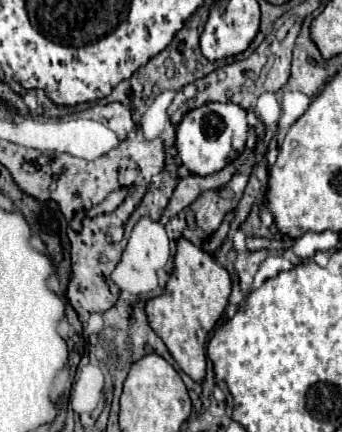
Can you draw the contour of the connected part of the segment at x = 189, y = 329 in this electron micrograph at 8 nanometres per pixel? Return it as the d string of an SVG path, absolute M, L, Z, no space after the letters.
M187 239L177 241L177 253L173 259L173 273L159 297L145 303L145 313L151 329L159 333L177 365L193 379L205 377L205 341L215 327L231 295L231 279L227 269L217 263L215 257L199 249Z

